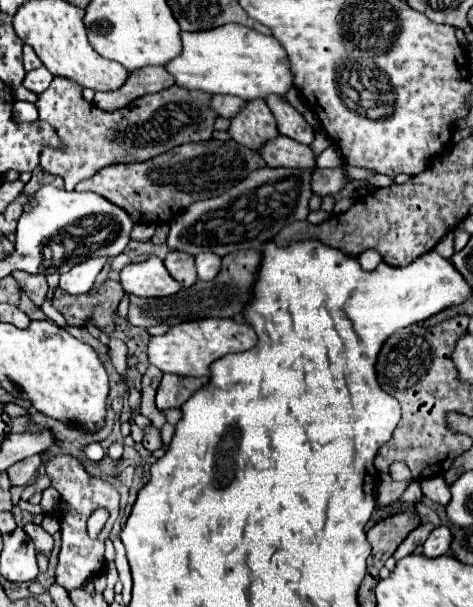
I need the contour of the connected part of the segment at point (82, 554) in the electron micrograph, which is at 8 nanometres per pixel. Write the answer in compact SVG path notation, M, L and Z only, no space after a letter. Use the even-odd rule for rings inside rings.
M54 455L50 457L46 463L46 475L52 479L52 487L60 493L60 499L66 503L66 513L60 517L60 533L62 533L62 547L60 547L60 555L58 555L58 567L56 567L56 583L62 585L64 589L72 591L72 589L80 589L88 579L100 575L104 571L104 541L110 537L110 531L112 531L112 525L118 517L118 509L120 509L120 493L118 489L114 489L108 481L100 479L100 477L92 477L86 469L84 469L84 463L74 457L74 455ZM98 507L106 507L110 509L110 519L106 523L106 527L102 529L100 537L96 541L92 541L86 533L86 521L90 517L90 513Z

